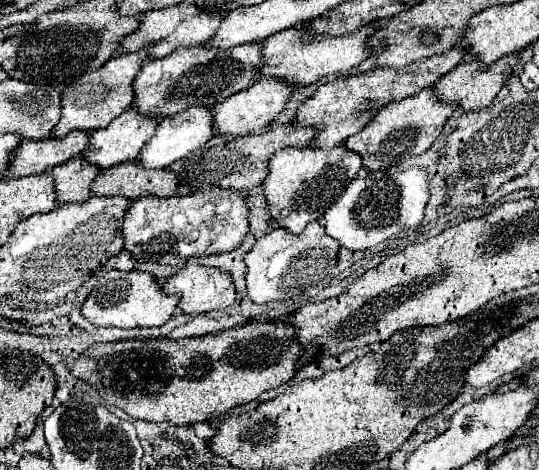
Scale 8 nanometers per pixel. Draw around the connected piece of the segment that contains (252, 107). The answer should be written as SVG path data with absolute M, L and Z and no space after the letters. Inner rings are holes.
M260 79L252 87L230 95L222 103L216 105L214 123L216 123L216 135L250 135L258 133L276 119L280 111L284 111L286 103L292 99L296 87L286 87L286 83L278 83L278 79Z

